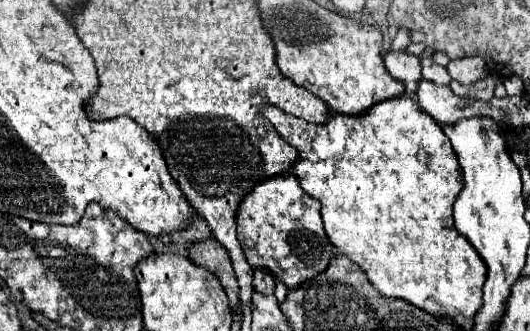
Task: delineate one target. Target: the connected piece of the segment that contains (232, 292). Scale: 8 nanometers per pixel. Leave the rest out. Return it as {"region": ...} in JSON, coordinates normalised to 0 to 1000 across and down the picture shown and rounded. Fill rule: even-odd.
{"region":[[[396,716],[389,728],[362,728],[355,740],[355,764],[362,789],[370,789],[374,801],[385,801],[385,813],[400,819],[415,843],[434,903],[434,927],[442,927],[449,915],[449,843],[438,813],[430,758],[408,722]]]}

